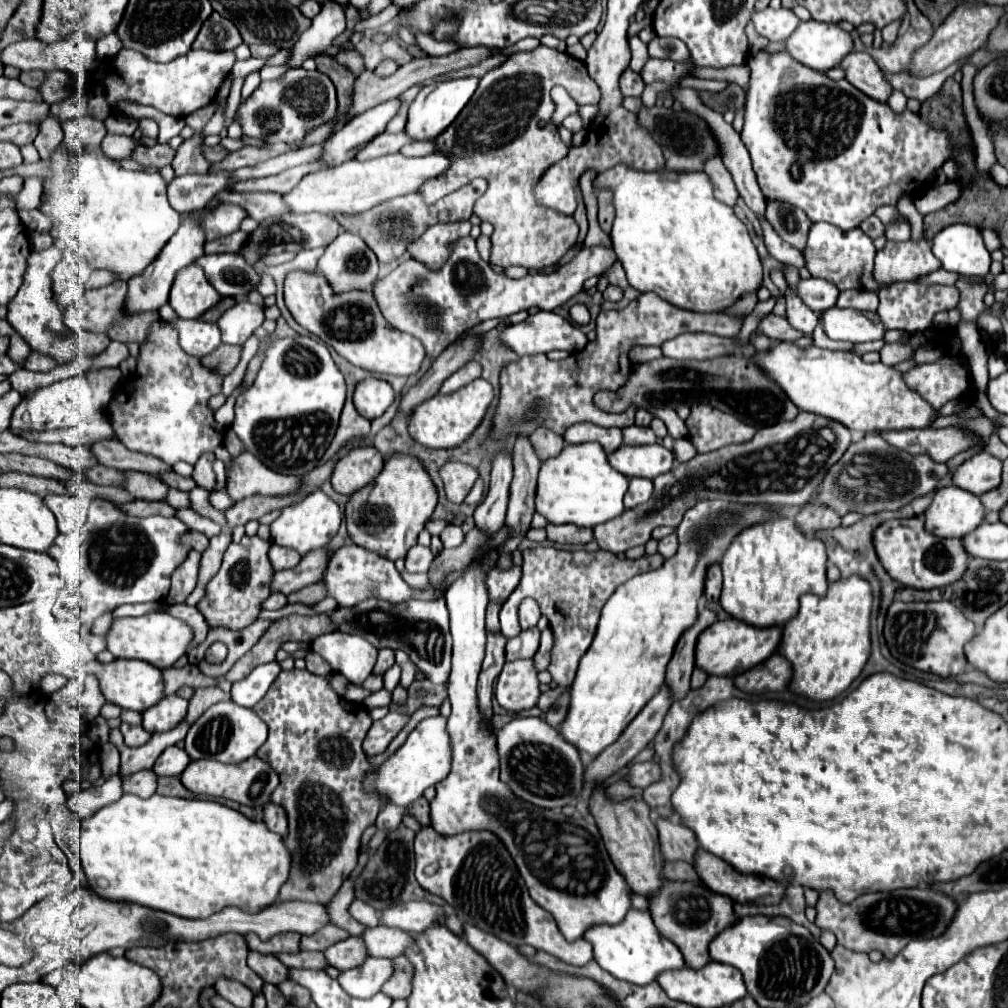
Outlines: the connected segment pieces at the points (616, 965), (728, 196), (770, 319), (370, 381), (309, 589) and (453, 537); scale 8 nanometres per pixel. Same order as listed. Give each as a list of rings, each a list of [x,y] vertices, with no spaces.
[[[634,908],[630,910],[630,918],[626,918],[626,922],[620,922],[618,926],[594,926],[594,930],[586,930],[584,938],[594,946],[594,960],[606,972],[618,980],[626,980],[638,986],[654,982],[664,970],[680,970],[686,966],[678,946],[668,938],[662,938],[652,922],[652,916]]]
[[[714,158],[714,160],[710,162],[710,166],[706,166],[704,172],[710,176],[710,180],[712,180],[712,184],[714,184],[714,194],[716,194],[716,198],[718,198],[720,202],[724,202],[726,206],[734,208],[734,206],[738,204],[740,194],[738,194],[738,188],[736,188],[736,184],[734,184],[734,180],[732,180],[732,174],[726,170],[726,166],[724,166],[722,162],[718,162],[718,158]]]
[[[768,314],[766,318],[762,318],[760,324],[758,324],[758,332],[766,334],[772,342],[778,342],[778,340],[794,342],[794,340],[798,340],[802,336],[802,334],[798,334],[798,330],[788,326],[786,318],[776,316],[776,314]]]
[[[366,378],[358,382],[354,392],[354,406],[364,418],[378,418],[382,416],[396,400],[394,388],[378,378]]]
[[[318,582],[318,584],[312,584],[312,586],[306,586],[306,588],[302,588],[302,590],[298,590],[298,592],[294,592],[292,596],[288,596],[288,602],[290,604],[294,604],[294,602],[302,602],[302,604],[316,604],[316,602],[320,602],[322,598],[324,598],[324,590],[322,590],[322,582]]]
[[[450,524],[450,526],[446,526],[446,530],[440,534],[440,540],[442,540],[444,548],[454,548],[454,546],[458,546],[458,544],[464,540],[464,532],[462,532],[460,526]]]

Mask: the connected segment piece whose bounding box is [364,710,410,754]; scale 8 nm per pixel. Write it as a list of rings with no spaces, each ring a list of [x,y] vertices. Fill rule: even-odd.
[[[390,710],[382,720],[376,720],[364,738],[364,752],[366,754],[382,754],[394,736],[408,724],[410,714],[400,710]]]

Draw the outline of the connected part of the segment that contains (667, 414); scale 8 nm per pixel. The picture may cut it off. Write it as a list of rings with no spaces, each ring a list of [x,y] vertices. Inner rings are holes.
[[[666,408],[666,410],[650,410],[654,416],[658,416],[658,418],[662,418],[664,420],[664,424],[666,424],[666,428],[668,428],[668,434],[672,436],[672,438],[688,438],[686,434],[688,434],[688,430],[686,430],[686,422],[674,412],[674,410],[670,410],[670,408]]]

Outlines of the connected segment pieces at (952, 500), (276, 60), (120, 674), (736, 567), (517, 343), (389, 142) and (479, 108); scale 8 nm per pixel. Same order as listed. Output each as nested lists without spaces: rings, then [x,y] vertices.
[[[950,484],[936,492],[924,516],[926,530],[932,534],[942,538],[964,538],[984,522],[986,510],[980,496]]]
[[[290,42],[290,46],[287,48],[281,48],[279,49],[274,56],[270,57],[267,60],[266,65],[283,65],[286,64],[288,61],[288,58],[292,51],[292,42]]]
[[[114,660],[110,664],[94,664],[92,672],[100,680],[100,690],[102,690],[104,698],[120,708],[144,712],[164,698],[162,670],[158,670],[156,666],[150,666],[142,660]]]
[[[778,518],[744,528],[728,546],[722,562],[724,586],[722,608],[752,626],[784,626],[798,612],[798,598],[804,592],[826,594],[826,546],[812,534],[804,534],[794,520]]]
[[[540,310],[538,314],[528,316],[524,322],[520,324],[510,324],[508,328],[504,328],[498,336],[500,344],[504,344],[506,348],[510,348],[512,352],[516,352],[518,358],[522,356],[532,356],[532,354],[546,354],[550,350],[568,350],[568,352],[578,352],[588,344],[588,338],[584,332],[580,332],[578,328],[574,328],[568,320],[564,320],[560,314],[556,312],[546,312]]]
[[[400,132],[400,134],[380,134],[378,138],[370,140],[358,154],[356,154],[356,160],[366,160],[366,158],[378,158],[378,156],[384,156],[388,154],[388,148],[402,148],[406,144],[410,144],[412,138],[406,134],[406,132]]]
[[[542,44],[530,52],[516,52],[508,56],[498,68],[492,68],[490,72],[486,72],[486,76],[478,86],[478,94],[474,94],[474,98],[470,100],[470,106],[466,106],[466,110],[458,114],[458,118],[454,120],[454,126],[448,126],[440,136],[432,140],[436,146],[436,152],[444,154],[446,158],[452,158],[452,162],[450,162],[450,168],[444,170],[440,176],[426,180],[418,192],[422,194],[426,204],[436,204],[442,196],[456,192],[470,180],[484,178],[488,182],[488,190],[482,198],[478,198],[478,204],[474,206],[474,214],[478,214],[482,220],[492,222],[494,234],[490,238],[492,240],[490,262],[502,268],[524,266],[528,270],[540,270],[540,268],[552,266],[566,254],[566,250],[572,244],[576,244],[576,238],[578,238],[578,224],[574,222],[572,216],[564,216],[550,208],[538,206],[532,194],[534,182],[538,182],[538,178],[542,176],[542,170],[546,170],[546,166],[558,162],[562,156],[568,154],[566,144],[560,140],[558,126],[552,122],[554,102],[550,98],[550,90],[558,84],[566,86],[568,94],[579,106],[600,102],[600,90],[596,82],[588,76],[584,62],[572,58],[566,52],[558,52]]]

